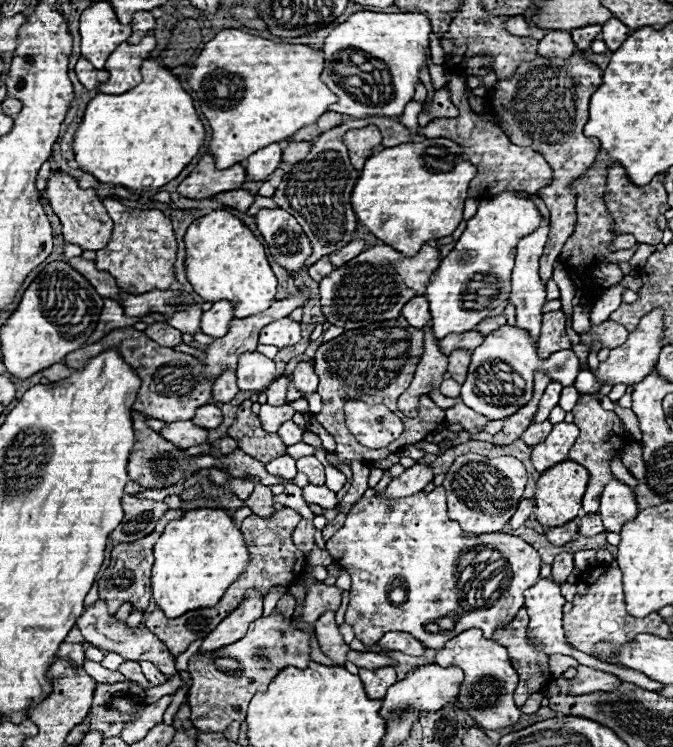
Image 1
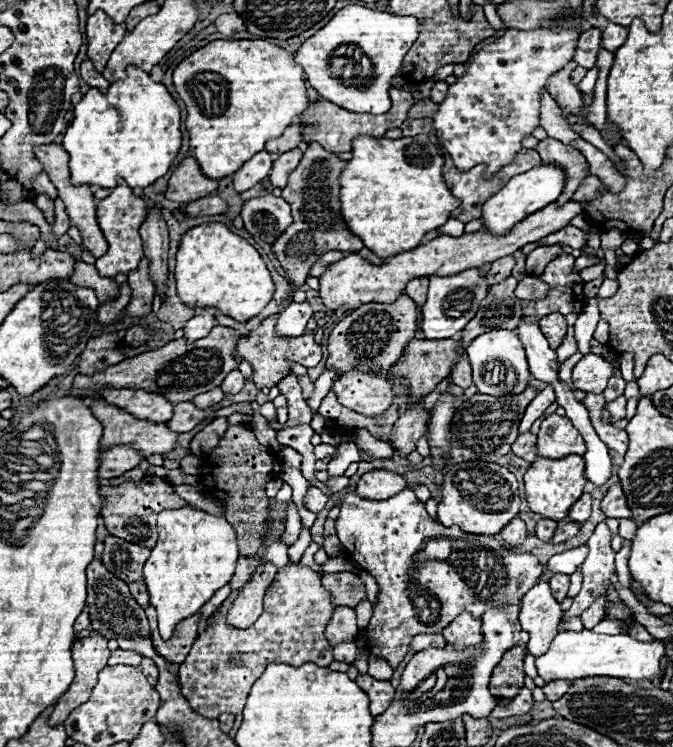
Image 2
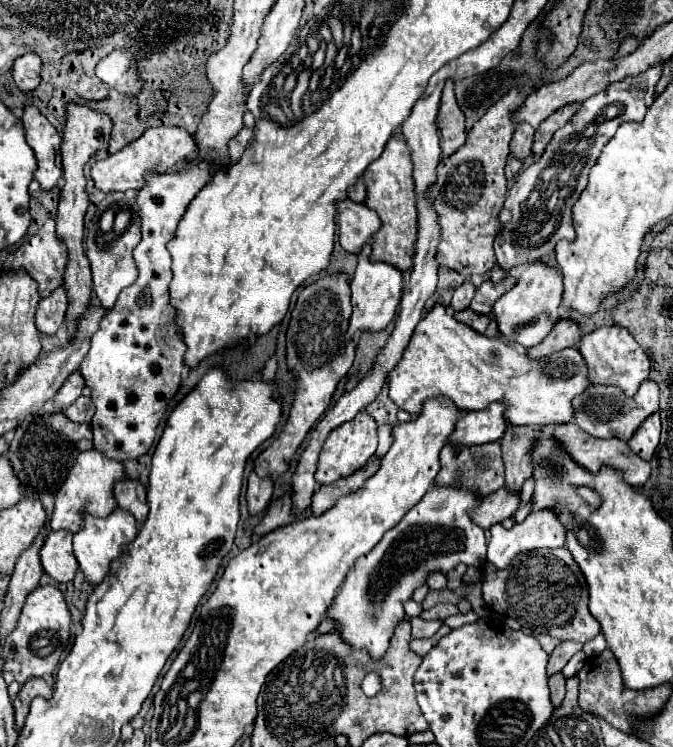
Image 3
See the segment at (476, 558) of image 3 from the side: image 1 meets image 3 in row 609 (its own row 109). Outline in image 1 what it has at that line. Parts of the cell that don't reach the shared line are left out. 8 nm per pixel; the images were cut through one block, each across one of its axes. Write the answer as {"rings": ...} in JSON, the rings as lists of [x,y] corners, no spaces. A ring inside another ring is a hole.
{"rings":[[[356,12],[346,22],[338,24],[330,36],[324,40],[324,72],[322,80],[328,88],[340,98],[330,110],[346,114],[352,118],[366,116],[400,116],[404,106],[412,100],[416,84],[420,82],[418,74],[422,64],[430,64],[428,54],[428,36],[432,32],[430,20],[424,14],[386,14],[386,12]],[[346,50],[364,52],[370,58],[382,62],[382,68],[372,66],[364,72],[362,66],[354,66],[346,58]]]}

